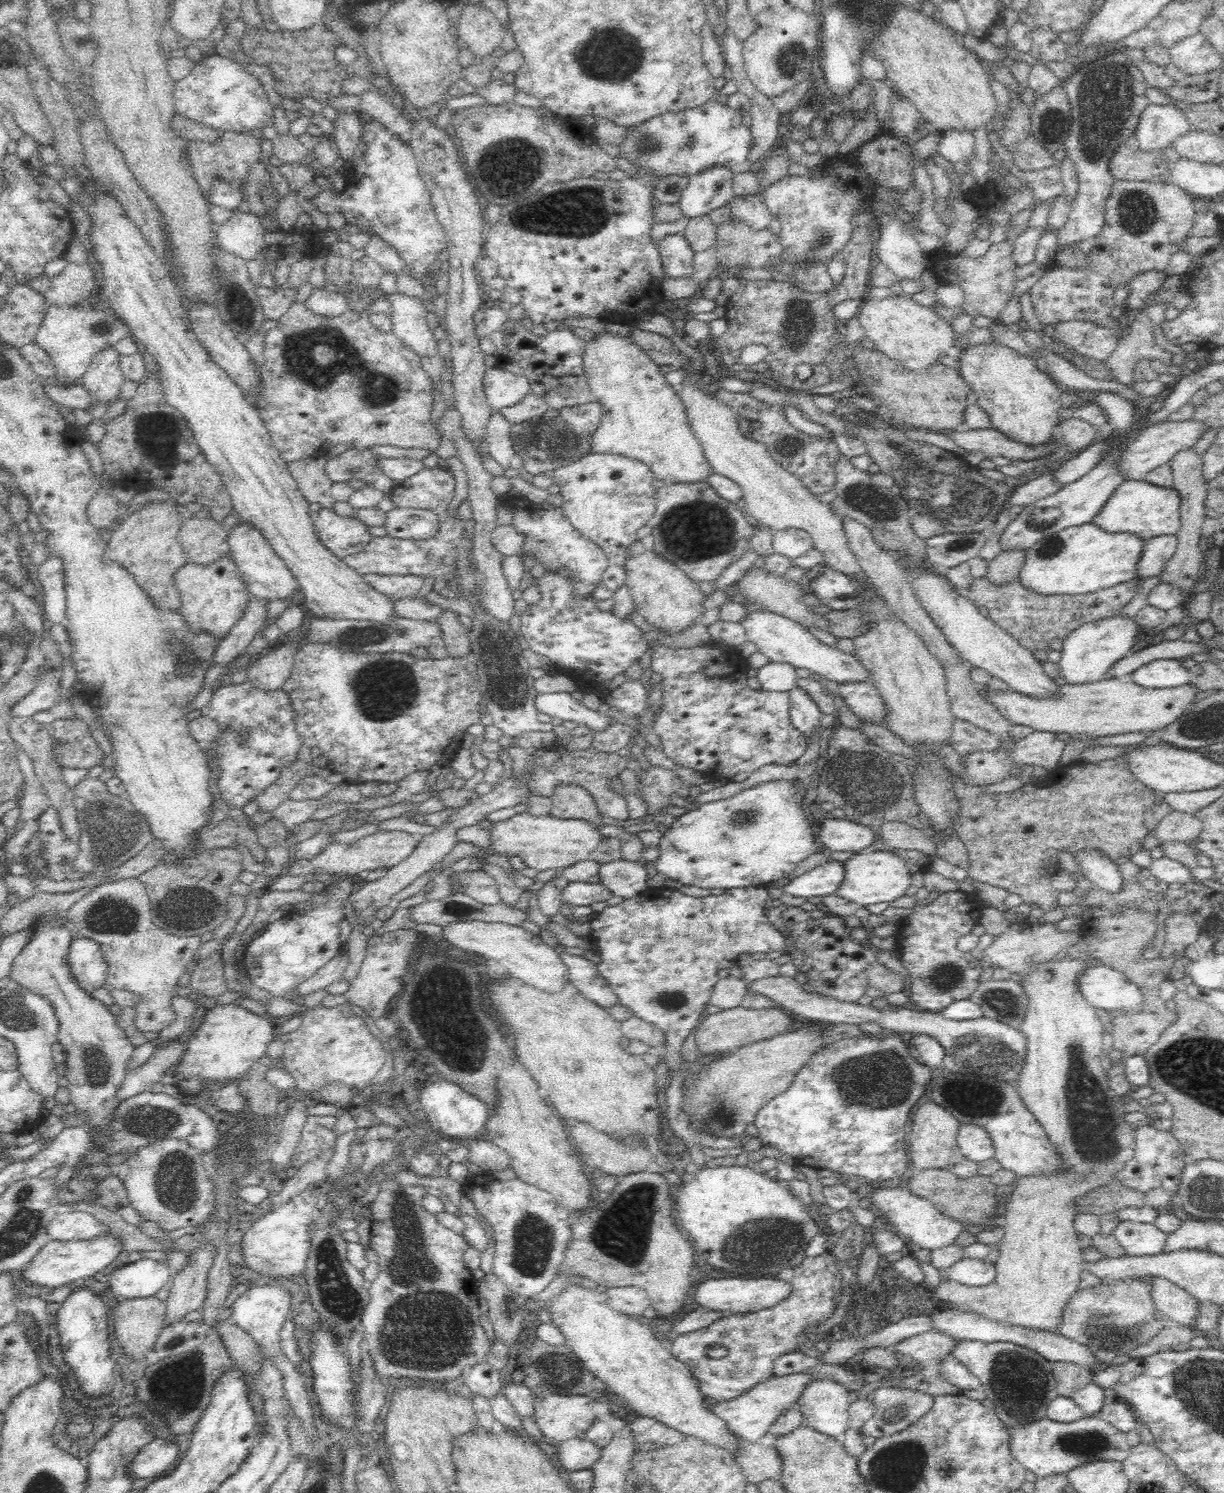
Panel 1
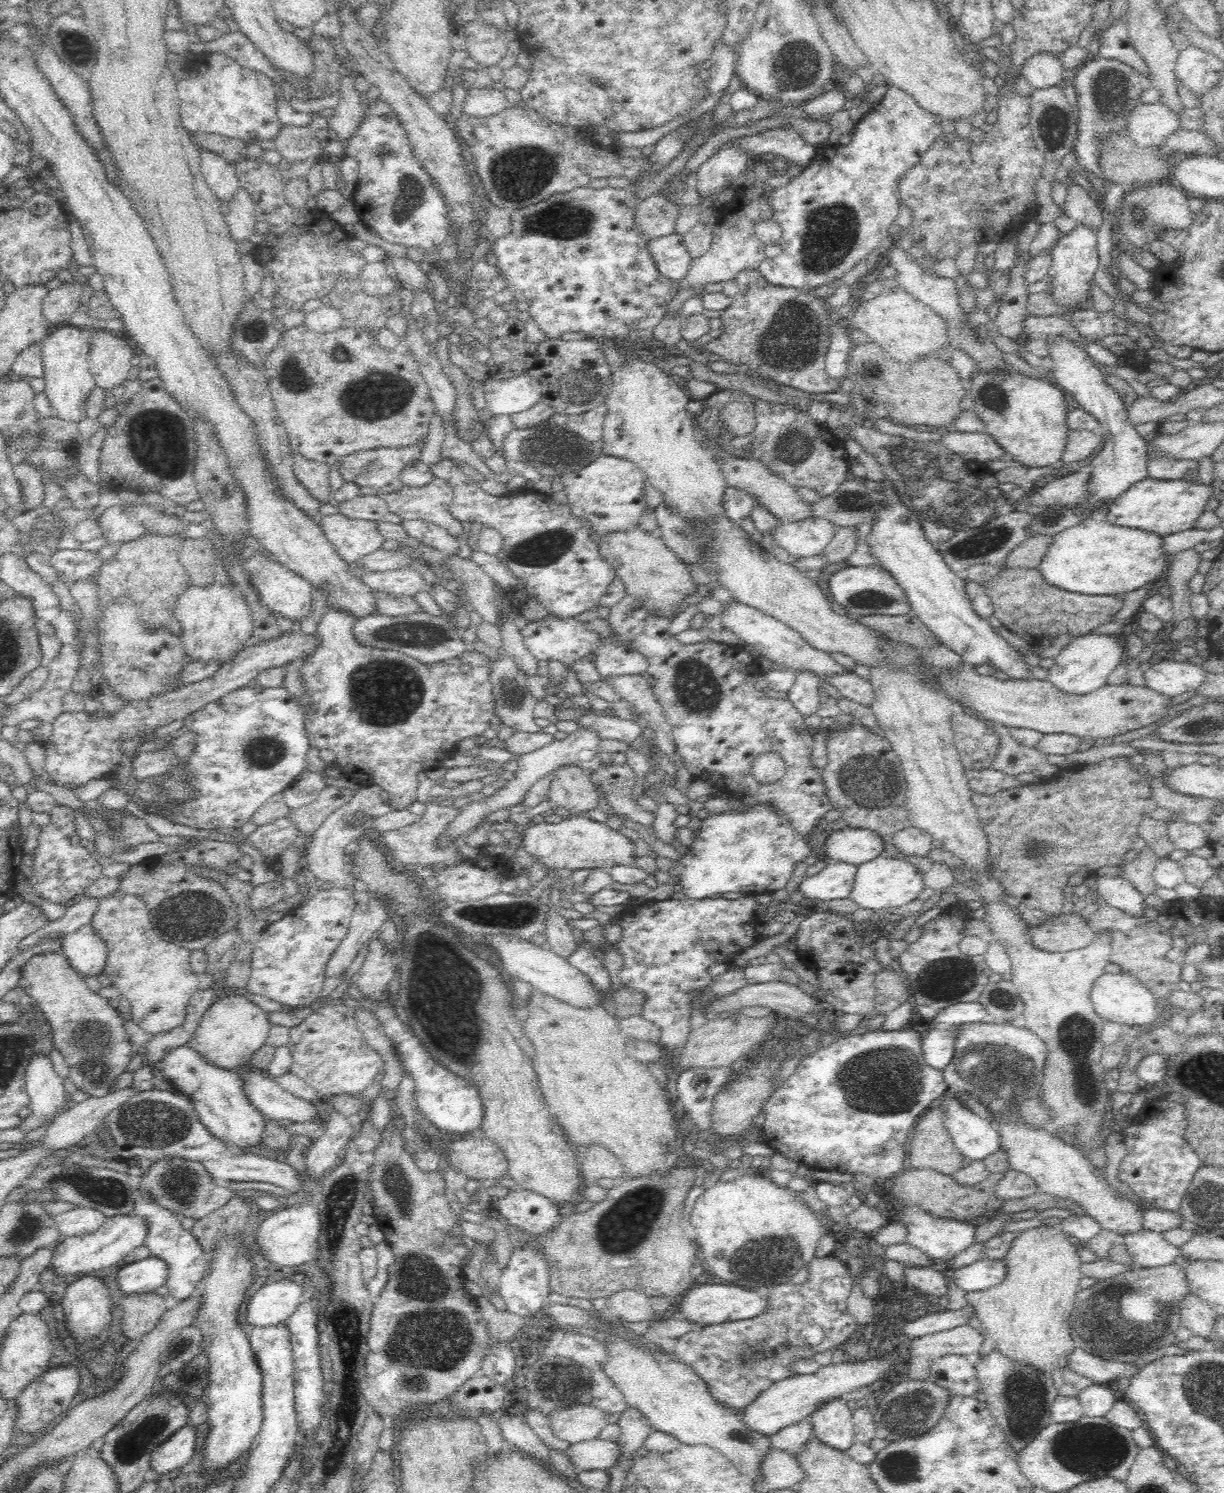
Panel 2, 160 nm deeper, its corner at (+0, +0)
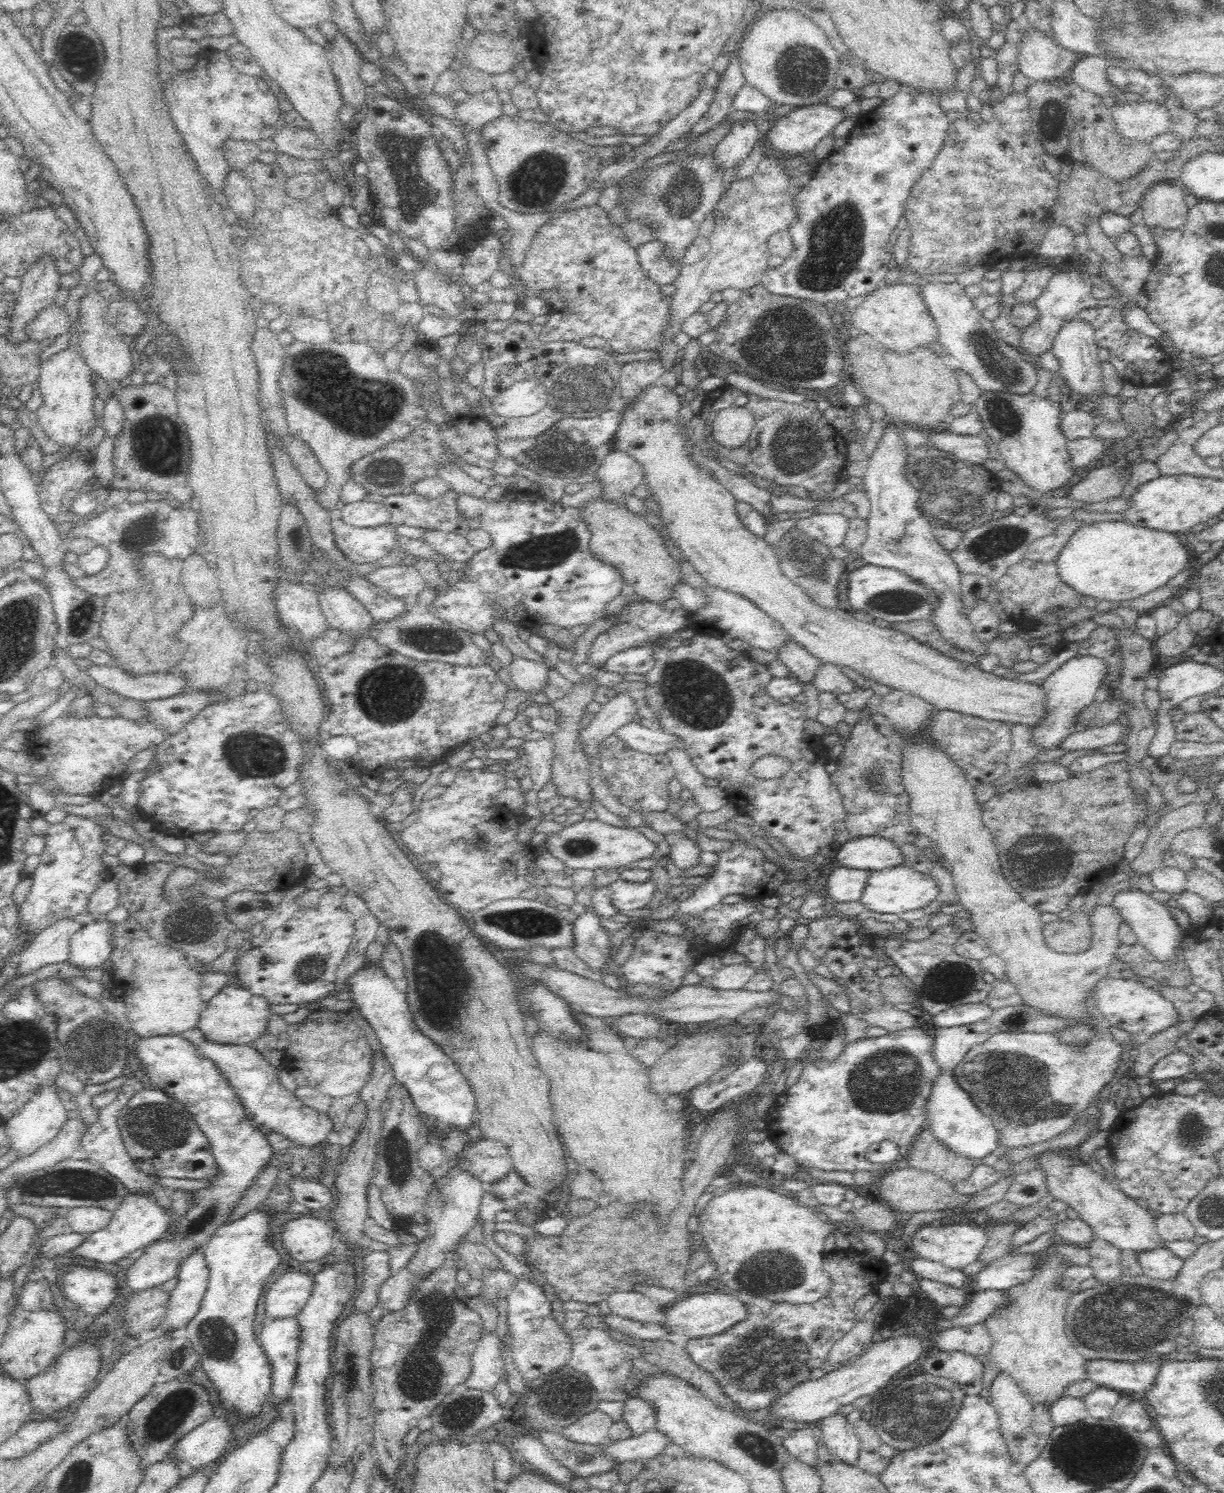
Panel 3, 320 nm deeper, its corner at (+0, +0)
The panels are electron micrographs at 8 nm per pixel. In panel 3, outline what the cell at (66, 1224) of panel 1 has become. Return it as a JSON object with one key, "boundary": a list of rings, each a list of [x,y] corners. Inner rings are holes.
{"boundary":[[[99,1206],[76,1207],[68,1210],[67,1217],[72,1231],[90,1236],[110,1224],[113,1211]]]}

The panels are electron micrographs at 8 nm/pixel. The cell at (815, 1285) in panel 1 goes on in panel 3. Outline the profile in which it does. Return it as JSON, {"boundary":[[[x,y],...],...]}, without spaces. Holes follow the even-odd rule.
{"boundary":[[[852,1248],[850,1249],[837,1249],[832,1252],[829,1252],[824,1257],[824,1266],[825,1270],[828,1274],[831,1275],[831,1279],[833,1280],[833,1287],[831,1288],[831,1293],[824,1298],[824,1300],[820,1300],[815,1302],[812,1305],[792,1305],[790,1303],[776,1303],[770,1300],[766,1300],[762,1297],[758,1297],[755,1299],[749,1299],[746,1303],[746,1315],[740,1322],[737,1322],[729,1328],[725,1330],[722,1334],[717,1334],[711,1337],[704,1337],[699,1339],[692,1339],[684,1342],[684,1349],[690,1355],[692,1362],[697,1364],[702,1370],[710,1372],[710,1374],[714,1375],[717,1381],[720,1383],[722,1390],[738,1405],[741,1406],[742,1409],[748,1410],[768,1410],[769,1406],[780,1397],[783,1397],[787,1392],[790,1392],[791,1388],[795,1386],[801,1385],[803,1382],[806,1382],[808,1379],[811,1379],[810,1376],[812,1374],[812,1370],[814,1368],[820,1368],[822,1364],[825,1362],[825,1358],[829,1353],[829,1350],[832,1348],[835,1342],[841,1340],[841,1338],[852,1330],[854,1323],[856,1322],[856,1313],[854,1313],[854,1307],[858,1300],[862,1300],[864,1296],[870,1293],[878,1294],[878,1285],[887,1280],[887,1272],[890,1264],[884,1262],[883,1258],[876,1257],[869,1252],[858,1252]]]}

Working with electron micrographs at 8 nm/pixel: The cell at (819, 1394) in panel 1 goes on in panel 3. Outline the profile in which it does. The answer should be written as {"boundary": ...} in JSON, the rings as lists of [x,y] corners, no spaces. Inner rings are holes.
{"boundary":[[[840,1414],[824,1418],[817,1431],[835,1463],[857,1466],[860,1460],[860,1444],[854,1426]]]}

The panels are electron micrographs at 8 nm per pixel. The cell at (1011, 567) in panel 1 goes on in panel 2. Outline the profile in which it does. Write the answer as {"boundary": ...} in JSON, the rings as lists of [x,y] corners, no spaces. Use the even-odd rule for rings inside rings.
{"boundary":[[[1034,535],[1028,540],[1024,540],[1018,549],[1014,549],[1008,555],[1005,566],[1022,566],[1024,568],[1032,568],[1039,566],[1047,555],[1050,546],[1054,544],[1056,536],[1054,535]]]}

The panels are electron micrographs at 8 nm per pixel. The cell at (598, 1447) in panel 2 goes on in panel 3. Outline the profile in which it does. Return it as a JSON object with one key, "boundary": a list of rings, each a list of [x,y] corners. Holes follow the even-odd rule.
{"boundary":[[[656,1428],[642,1435],[634,1435],[624,1441],[616,1441],[615,1444],[603,1444],[604,1453],[610,1455],[612,1459],[616,1459],[616,1463],[626,1464],[630,1461],[638,1461],[643,1464],[662,1456],[666,1452],[666,1448],[674,1443],[670,1436]]]}

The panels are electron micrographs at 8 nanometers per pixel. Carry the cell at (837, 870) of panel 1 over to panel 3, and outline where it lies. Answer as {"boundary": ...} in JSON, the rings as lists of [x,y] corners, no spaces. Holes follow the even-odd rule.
{"boundary":[[[848,867],[835,868],[826,882],[827,896],[837,903],[860,901],[868,879],[868,871]]]}

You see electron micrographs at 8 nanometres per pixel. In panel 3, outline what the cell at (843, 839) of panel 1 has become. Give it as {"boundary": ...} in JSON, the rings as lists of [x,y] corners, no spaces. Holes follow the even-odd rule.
{"boundary":[[[882,837],[851,839],[839,846],[835,860],[842,867],[868,872],[898,868],[905,864],[905,856],[899,847]]]}

